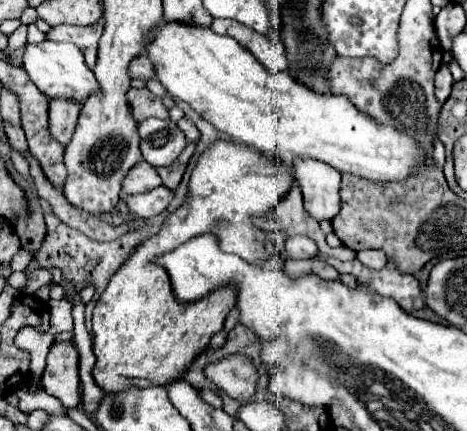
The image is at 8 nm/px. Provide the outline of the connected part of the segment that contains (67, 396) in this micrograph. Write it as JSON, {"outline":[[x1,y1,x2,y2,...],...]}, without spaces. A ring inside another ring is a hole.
{"outline":[[53,344,47,354,43,372,43,388,47,394,61,400,65,410,79,406,79,364,73,344]]}

